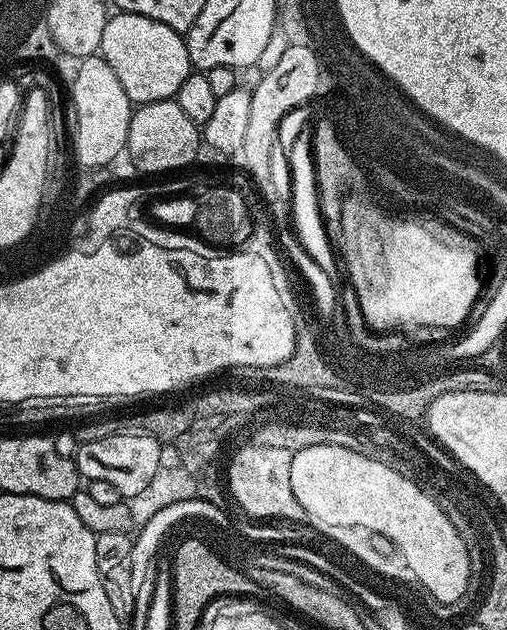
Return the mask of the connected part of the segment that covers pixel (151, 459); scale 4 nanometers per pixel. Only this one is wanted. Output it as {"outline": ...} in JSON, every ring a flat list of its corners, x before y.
{"outline":[[118,432,105,436,104,439,95,440,93,443,78,443,79,451,73,454,73,461,80,475,87,480,105,480,114,484,117,492,123,494,124,499,131,499,146,491,149,488,153,476,157,475,161,460,161,443,152,435,140,432]]}

